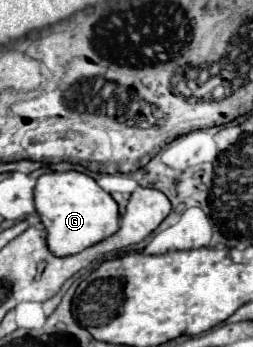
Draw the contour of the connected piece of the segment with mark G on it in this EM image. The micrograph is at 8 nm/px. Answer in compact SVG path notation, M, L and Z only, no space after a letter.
M70 170L70 172L48 172L42 174L34 186L34 200L40 220L46 228L48 248L56 256L78 254L88 246L102 242L118 230L118 204L104 192L94 178Z

